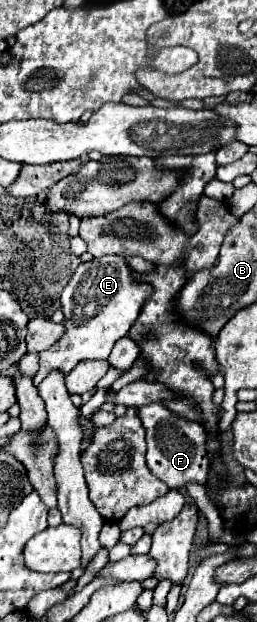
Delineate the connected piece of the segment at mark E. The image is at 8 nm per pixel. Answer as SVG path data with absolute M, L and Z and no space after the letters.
M102 256L82 262L60 298L64 334L52 348L40 352L40 368L34 376L34 386L38 386L52 370L60 370L68 376L78 362L108 360L112 346L126 336L136 322L148 294L152 294L150 286L132 282L132 268L124 262L124 256Z

